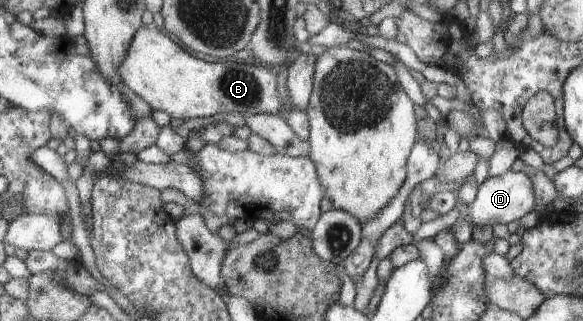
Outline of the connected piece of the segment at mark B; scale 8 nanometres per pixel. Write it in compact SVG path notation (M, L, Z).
M144 25L134 36L128 56L120 66L126 84L144 99L152 109L163 110L172 118L210 118L216 114L238 112L244 119L257 114L284 118L302 140L310 140L309 110L298 110L289 98L288 108L278 94L276 68L253 61L235 59L224 62L204 62L192 54L160 26Z

